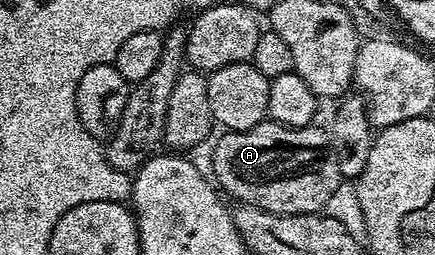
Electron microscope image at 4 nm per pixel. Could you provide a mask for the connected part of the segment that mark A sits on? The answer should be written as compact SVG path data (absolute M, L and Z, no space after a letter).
M264 120L248 130L220 135L211 150L210 173L214 185L236 203L270 214L317 214L337 192L341 181L337 152L330 133L319 126L283 126Z

